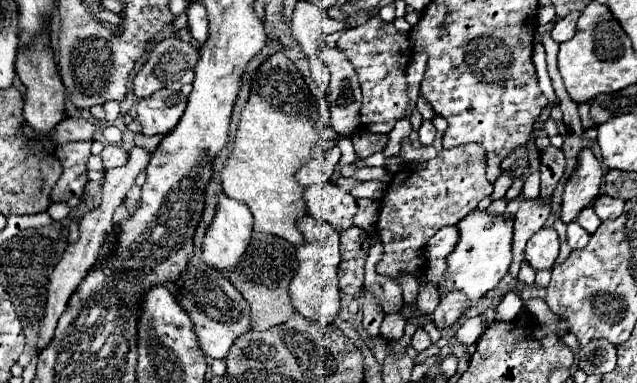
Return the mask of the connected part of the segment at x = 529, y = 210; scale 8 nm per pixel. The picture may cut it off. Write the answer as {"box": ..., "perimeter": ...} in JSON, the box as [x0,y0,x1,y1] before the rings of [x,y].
{"box":[506,194,550,276],"perimeter":[[[522,194],[508,202],[506,216],[514,216],[514,242],[512,242],[512,264],[510,274],[516,276],[520,262],[525,256],[524,246],[534,232],[538,232],[550,214],[550,200],[524,198]]]}

